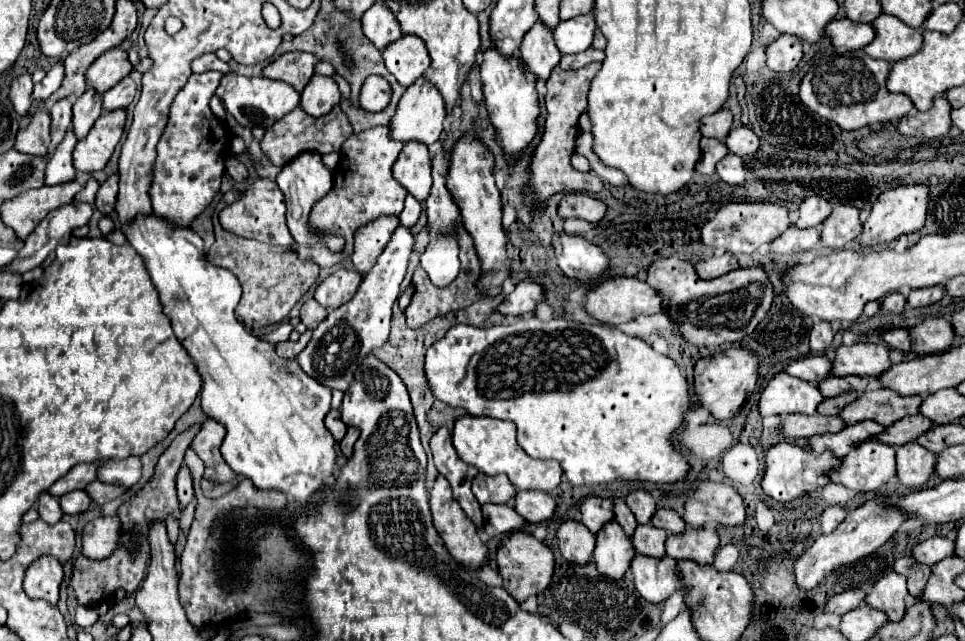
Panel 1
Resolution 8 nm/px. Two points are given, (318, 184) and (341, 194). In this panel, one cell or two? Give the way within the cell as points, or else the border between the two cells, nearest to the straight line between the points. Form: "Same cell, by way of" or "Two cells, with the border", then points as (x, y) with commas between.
Two cells, with the border (309, 223), (309, 217), (314, 204), (326, 196), (328, 192), (332, 191), (334, 185), (333, 171)

